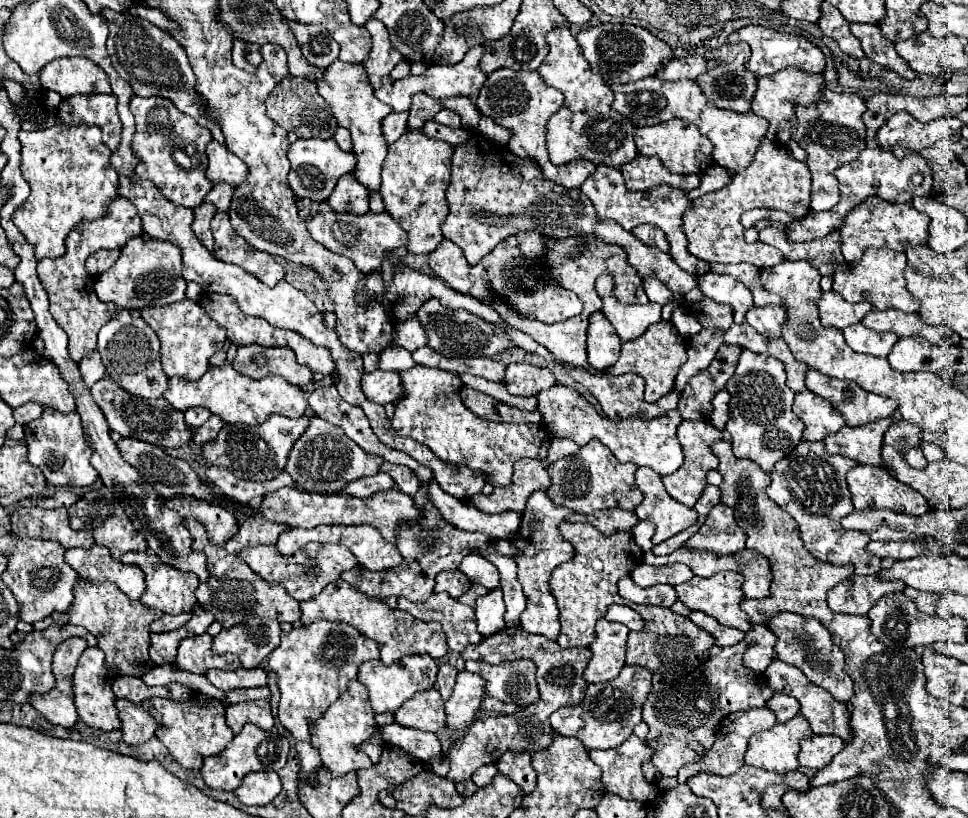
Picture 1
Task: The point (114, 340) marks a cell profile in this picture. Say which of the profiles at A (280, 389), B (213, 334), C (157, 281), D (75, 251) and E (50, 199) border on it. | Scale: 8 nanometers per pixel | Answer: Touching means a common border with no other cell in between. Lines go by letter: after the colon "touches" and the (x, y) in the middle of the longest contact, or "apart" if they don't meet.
A: touches (167, 387)
B: touches (159, 340)
C: touches (129, 308)
D: touches (102, 326)
E: apart

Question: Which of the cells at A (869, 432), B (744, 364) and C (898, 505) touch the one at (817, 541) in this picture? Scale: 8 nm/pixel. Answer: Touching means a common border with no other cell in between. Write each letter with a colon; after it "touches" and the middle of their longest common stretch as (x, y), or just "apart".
A: touches (838, 454)
B: touches (784, 456)
C: touches (847, 485)

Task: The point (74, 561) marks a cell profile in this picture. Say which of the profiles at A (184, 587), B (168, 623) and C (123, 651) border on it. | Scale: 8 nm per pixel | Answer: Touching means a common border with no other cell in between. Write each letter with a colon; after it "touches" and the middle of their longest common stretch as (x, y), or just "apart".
A: touches (141, 570)
B: apart
C: touches (113, 584)

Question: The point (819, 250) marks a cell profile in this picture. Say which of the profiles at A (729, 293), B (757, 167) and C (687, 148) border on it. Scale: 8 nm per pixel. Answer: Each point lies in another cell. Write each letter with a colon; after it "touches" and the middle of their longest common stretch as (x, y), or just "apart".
A: apart
B: touches (773, 246)
C: apart

